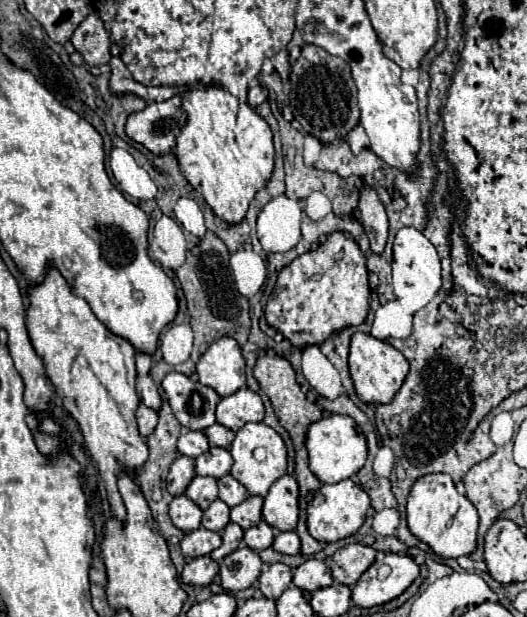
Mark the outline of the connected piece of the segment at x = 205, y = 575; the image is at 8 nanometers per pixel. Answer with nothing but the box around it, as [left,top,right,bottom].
[181,557,219,587]

